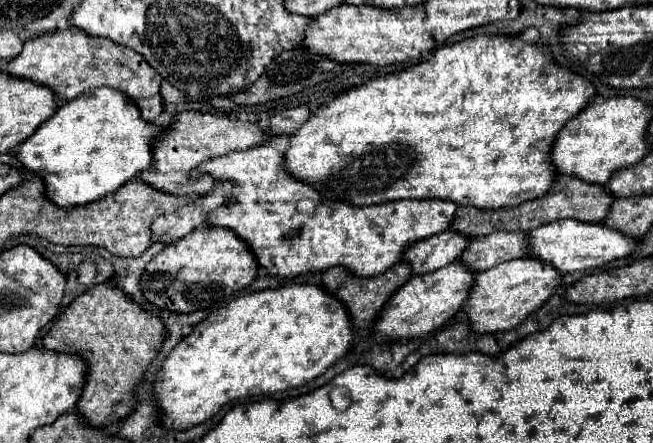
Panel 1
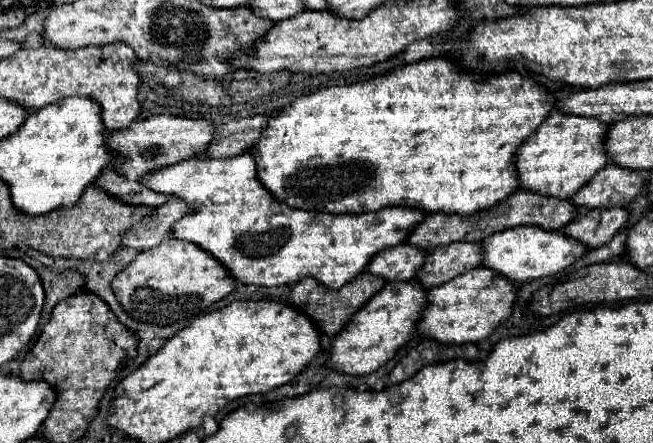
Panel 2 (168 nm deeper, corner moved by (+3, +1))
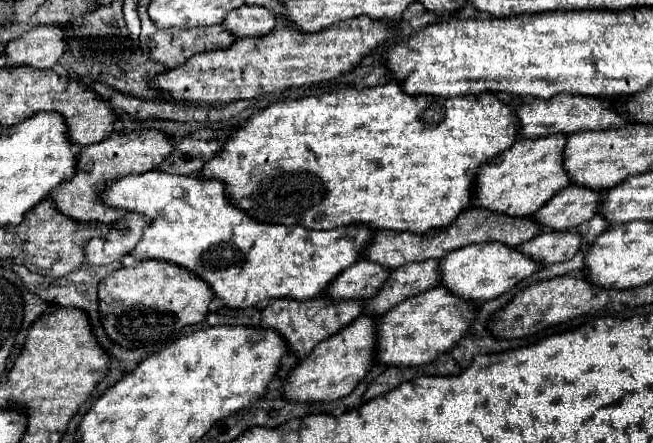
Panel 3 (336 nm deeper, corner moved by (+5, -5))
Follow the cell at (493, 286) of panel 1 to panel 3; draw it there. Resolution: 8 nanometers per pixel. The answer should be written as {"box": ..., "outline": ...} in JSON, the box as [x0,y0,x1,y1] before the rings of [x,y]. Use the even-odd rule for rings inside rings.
{"box":[378,286,478,366],"outline":[[[446,286],[426,290],[406,302],[400,302],[382,316],[382,342],[378,344],[378,362],[390,366],[420,366],[450,352],[470,330],[478,316],[476,302],[452,294]]]}

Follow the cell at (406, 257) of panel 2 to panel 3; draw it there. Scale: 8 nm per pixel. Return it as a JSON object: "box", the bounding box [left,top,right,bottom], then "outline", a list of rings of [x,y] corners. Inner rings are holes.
{"box":[326,260,388,298],"outline":[[[358,260],[346,268],[326,292],[330,298],[370,298],[384,288],[388,276],[388,268],[382,268],[370,260]]]}

